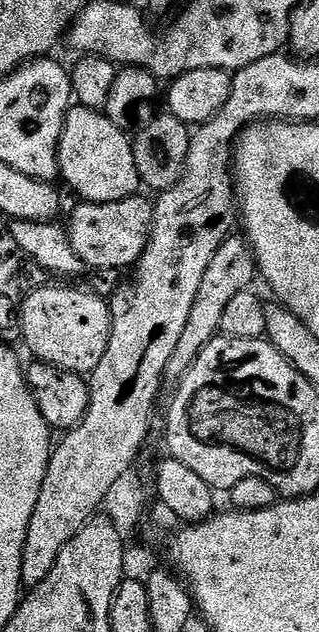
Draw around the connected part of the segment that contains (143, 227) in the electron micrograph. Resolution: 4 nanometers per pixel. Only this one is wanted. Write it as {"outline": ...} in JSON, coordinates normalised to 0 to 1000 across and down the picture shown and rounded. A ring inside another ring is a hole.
{"outline":[[[442,312],[361,316],[357,321],[257,318],[219,335],[210,362],[223,392],[235,396],[235,405],[248,405],[248,411],[260,411],[260,418],[282,429],[389,429],[392,421],[426,422],[442,400],[461,392],[467,369],[480,359],[483,321]]]}

